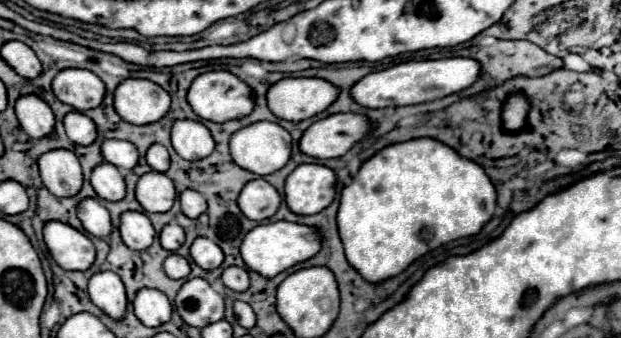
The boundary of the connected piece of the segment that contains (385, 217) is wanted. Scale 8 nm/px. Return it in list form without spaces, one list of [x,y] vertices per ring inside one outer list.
[[[419,137],[387,145],[359,167],[357,175],[341,191],[337,227],[349,263],[367,281],[377,283],[401,273],[429,249],[479,233],[479,229],[493,217],[495,207],[495,187],[475,161],[459,155],[437,139]]]

